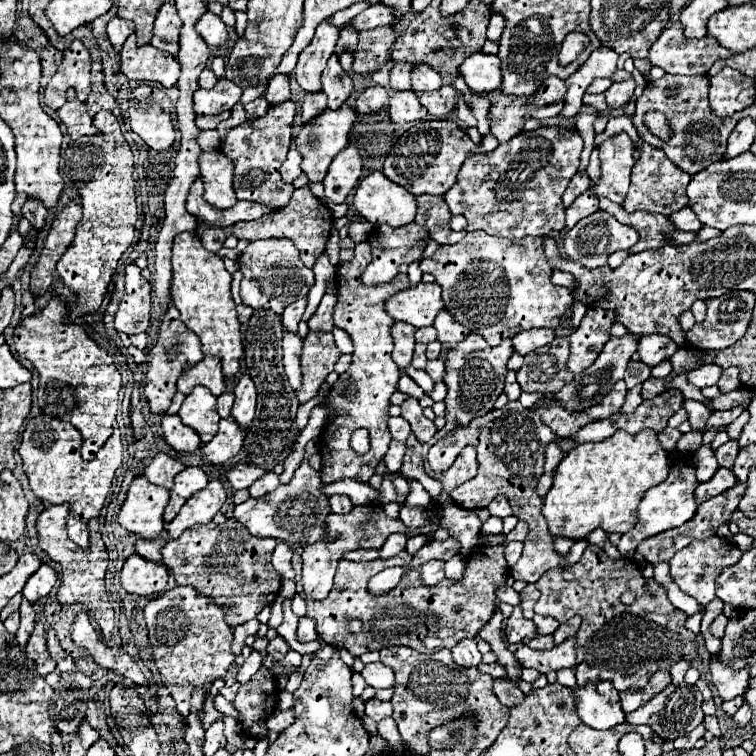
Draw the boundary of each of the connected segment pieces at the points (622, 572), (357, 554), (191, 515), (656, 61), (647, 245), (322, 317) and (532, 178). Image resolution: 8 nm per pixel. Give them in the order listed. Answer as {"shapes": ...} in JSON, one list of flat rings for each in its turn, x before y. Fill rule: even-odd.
{"shapes":[[[588,546,580,558,580,564,574,564,572,568,552,568,542,574,542,578,536,582,536,588,542,592,534,612,536,614,546,614,556,620,568,620,576,614,582,617,582,624,578,630,576,638,576,678,578,686,588,684,588,682,598,682,598,680,610,680,618,692,622,690,638,690,644,688,650,680,650,676,656,670,670,670,672,664,676,664,682,658,692,660,696,652,696,634,684,628,686,614,678,608,674,608,668,600,654,600,654,594,650,600,638,598,644,596,646,592,646,578,640,574,638,566,630,558,618,558,612,560,604,554,602,548,598,546],[632,590,636,592,636,602,632,606,626,606,620,602,620,594]],[[357,549,346,552,342,558,350,561,372,561,379,558,378,549]],[[220,480,208,482,208,486,200,492,196,492,178,512,178,516,166,526,168,534,172,538,178,538,182,530,194,526,194,524,208,524,214,514,222,508,226,502,226,490]],[[670,22,668,28,662,30,662,34,656,38,656,42,650,46,650,62,652,66,664,68,668,74,708,74,712,64,716,60,724,60,728,56,734,56,734,52,722,48,712,36,704,36,700,40,690,40,682,32,680,22]],[[600,198,600,210,612,214,618,222,628,224,640,232,640,242,632,250,628,250,628,254,636,254,636,252,650,250,650,248,652,250,660,248,662,244,666,244,664,234,676,230,676,226,662,214,650,214,650,212,642,212,642,210,626,212,622,206,614,204,612,200]],[[324,294,318,310,308,320,310,330,314,330,314,332,332,332,332,328,334,328,334,324,332,324,334,304,336,304,336,296,334,294]],[[536,128,532,132,522,132,488,154,480,152,470,156,460,168,458,182,444,194,444,200,454,216,462,214,466,218,468,232,484,230,488,234,510,240,518,240,524,236,540,236,540,238,548,236,548,232,564,228,562,194,572,176,578,172,580,152,582,152,582,136,576,130]]]}

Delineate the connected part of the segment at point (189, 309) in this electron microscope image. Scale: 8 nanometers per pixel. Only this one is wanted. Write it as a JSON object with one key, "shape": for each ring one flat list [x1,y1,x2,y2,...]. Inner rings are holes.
{"shape":[[182,232,174,240,172,248,172,288,170,288,170,298,172,304,180,310,182,322,198,334,202,342,202,352,204,354,216,354,222,358,222,372,224,376,234,376,240,368,240,358,244,352,242,346,242,330,240,322,236,318,236,304,230,296,230,284,232,284,232,274,224,268,224,260,208,252,200,236,196,232]]}

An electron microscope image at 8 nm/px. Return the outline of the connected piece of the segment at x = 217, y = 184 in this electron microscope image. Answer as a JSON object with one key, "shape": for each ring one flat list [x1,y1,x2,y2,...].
{"shape":[[220,150,204,152,200,156,200,170,202,170,204,188,206,188,204,192,206,202,210,202,220,210,226,210,234,202,238,202,232,188,234,162,230,158,226,158]]}

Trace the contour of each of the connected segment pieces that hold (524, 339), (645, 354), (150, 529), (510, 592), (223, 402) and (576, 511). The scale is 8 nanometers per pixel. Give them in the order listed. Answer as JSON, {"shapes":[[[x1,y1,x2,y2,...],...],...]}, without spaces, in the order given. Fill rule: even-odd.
{"shapes":[[[532,328,532,330,520,332,518,336,514,336,512,344,514,344,514,350,518,354,526,356,526,354,534,352,540,346,550,344,550,340,554,340,554,330,550,330,550,328]],[[662,334,642,336,642,338,640,338,640,344,638,344,640,360,642,360,646,366,650,366,650,368,658,366,658,364,664,362,664,360,670,360,670,356,672,356,676,350,678,350,678,346,676,346,670,338,662,336]],[[136,476,128,488,126,500,118,512,118,524,140,538,158,538,164,530,162,512,168,504,168,490,150,484,146,476]],[[502,586,502,588,498,588,496,596,498,596,498,602,508,602,512,606,518,606,520,604,520,596,518,596,518,592,514,588,504,588]],[[224,392,222,396,218,396,218,414,220,414,220,418,230,416,232,404,234,404,234,394,232,392]],[[618,430,604,442,584,442,574,446,558,464,554,484,544,498,542,516,554,536,572,540,586,538,592,530,602,528,606,534,628,532,636,524,636,508,646,490,666,480,670,460,658,444,654,430,628,434]]]}

